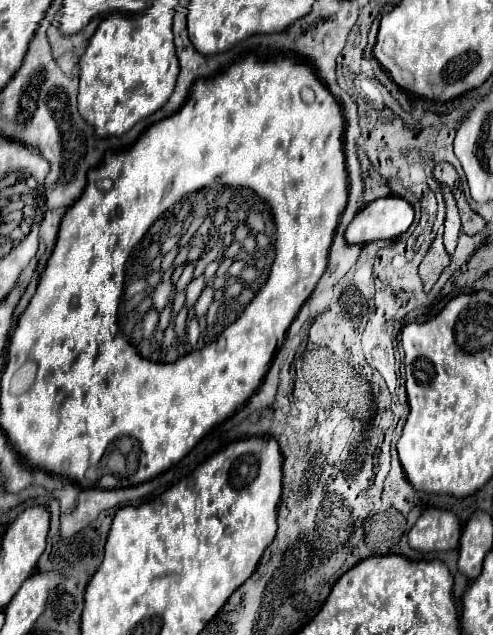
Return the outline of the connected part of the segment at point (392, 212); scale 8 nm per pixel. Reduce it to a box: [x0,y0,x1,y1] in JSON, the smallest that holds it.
[345,195,413,245]

